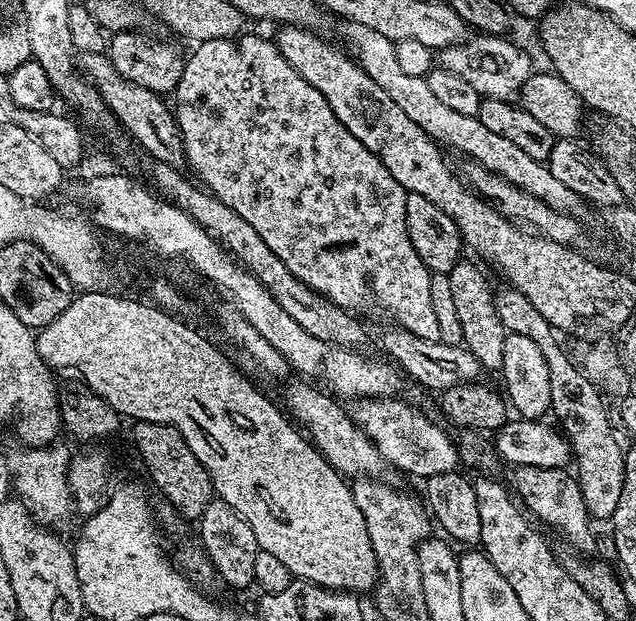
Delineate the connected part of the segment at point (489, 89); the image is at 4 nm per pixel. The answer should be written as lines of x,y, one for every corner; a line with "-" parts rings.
481,33
473,37
441,48
436,55
437,66
468,81
468,85
472,85
472,89
476,89
476,93
483,99
517,100
521,96
522,86
532,73
529,57
516,44
509,43
509,38

